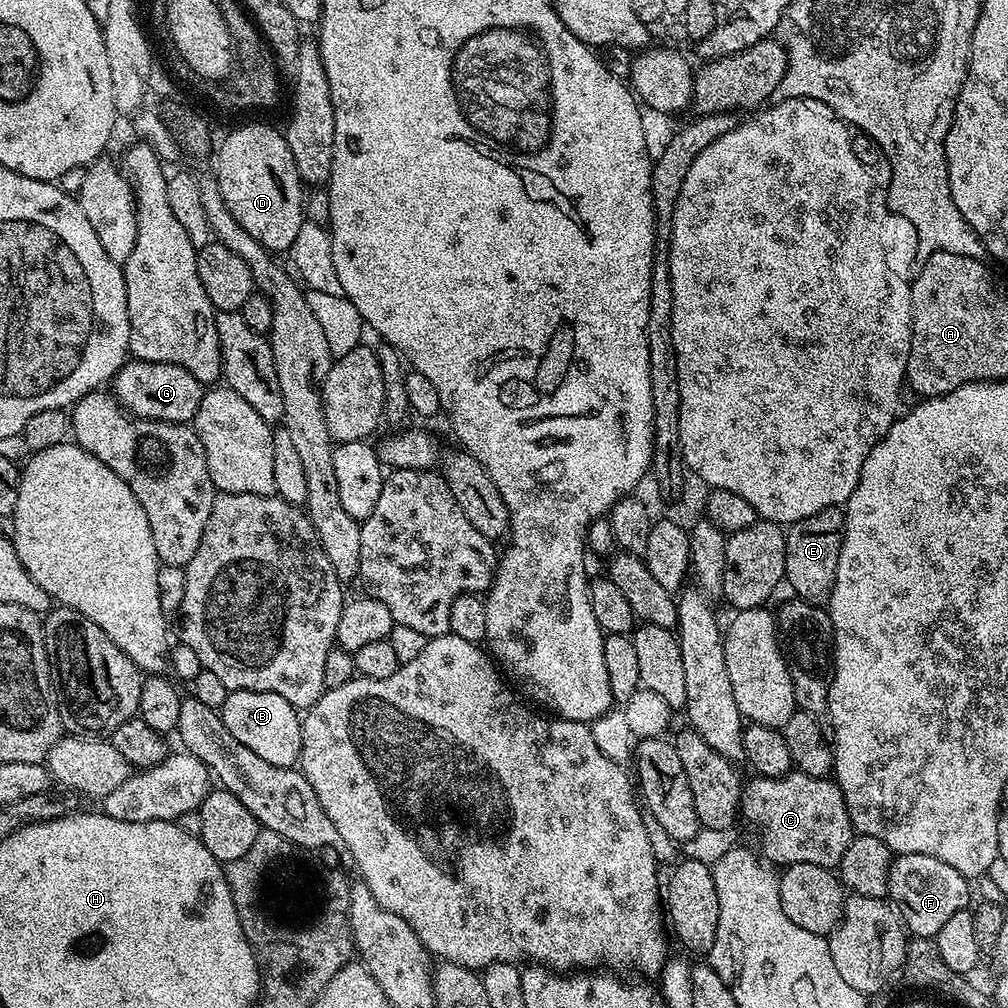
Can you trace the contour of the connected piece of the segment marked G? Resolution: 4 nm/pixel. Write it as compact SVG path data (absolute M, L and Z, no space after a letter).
M129 359L116 371L110 381L110 392L125 413L137 420L161 420L171 424L195 421L202 402L205 385L200 384L188 370L177 364Z

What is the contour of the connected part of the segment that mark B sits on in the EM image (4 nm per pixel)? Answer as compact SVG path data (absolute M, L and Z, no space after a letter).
M229 692L222 719L233 741L258 754L258 758L266 758L266 762L283 768L293 767L299 761L302 720L286 698L273 692Z

